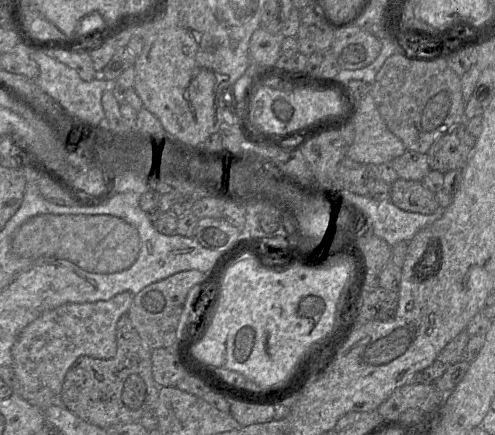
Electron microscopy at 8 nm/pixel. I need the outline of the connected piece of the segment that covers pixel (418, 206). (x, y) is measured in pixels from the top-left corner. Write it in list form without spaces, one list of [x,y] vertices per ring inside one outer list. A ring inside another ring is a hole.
[[[398,178],[390,187],[390,201],[401,210],[430,215],[441,209],[435,193],[421,181]]]

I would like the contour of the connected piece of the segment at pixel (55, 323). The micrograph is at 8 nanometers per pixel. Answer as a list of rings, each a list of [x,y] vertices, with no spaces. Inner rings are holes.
[[[123,292],[107,301],[66,303],[45,311],[28,324],[11,349],[11,366],[15,373],[13,392],[40,409],[59,402],[65,375],[80,356],[98,359],[115,356],[117,322],[128,312],[134,296]]]

